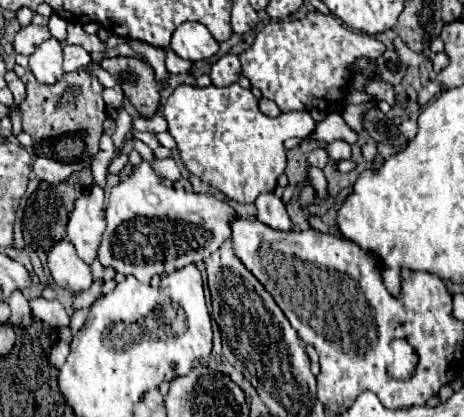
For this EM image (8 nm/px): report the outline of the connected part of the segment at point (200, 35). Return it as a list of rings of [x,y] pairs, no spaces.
[[[184,22],[170,40],[170,50],[184,60],[206,60],[218,52],[218,42],[200,22]]]

